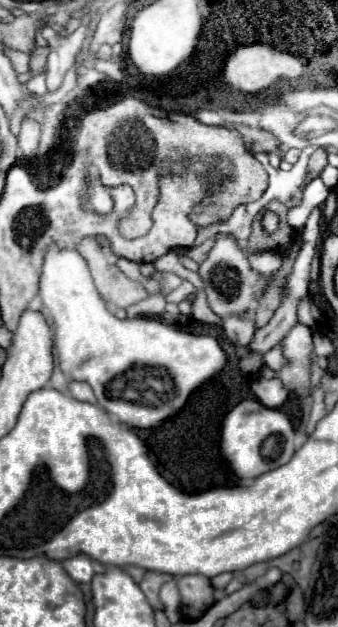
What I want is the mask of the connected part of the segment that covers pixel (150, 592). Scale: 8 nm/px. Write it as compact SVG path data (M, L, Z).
M146 572L142 582L138 584L140 590L144 592L144 596L148 598L148 604L154 608L154 610L164 610L160 598L158 598L158 592L160 592L160 586L170 582L172 576L170 574L160 574L160 572Z

